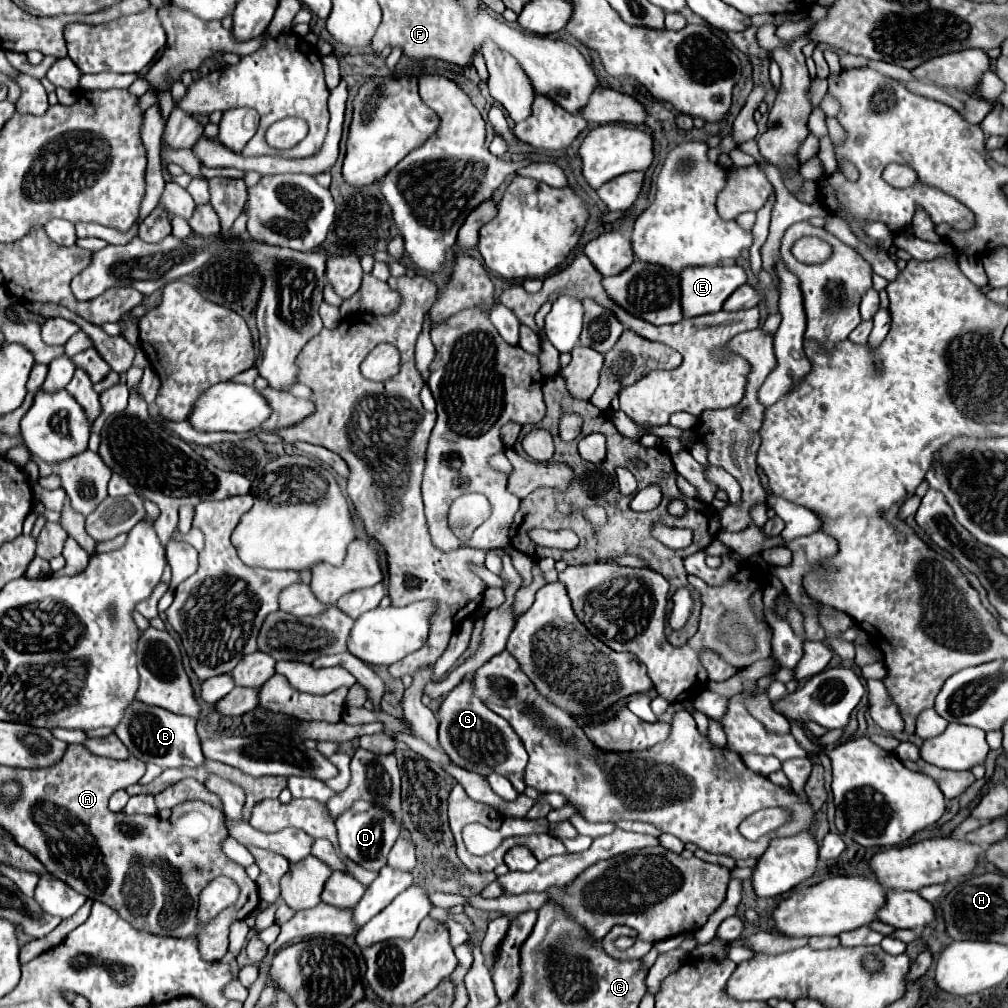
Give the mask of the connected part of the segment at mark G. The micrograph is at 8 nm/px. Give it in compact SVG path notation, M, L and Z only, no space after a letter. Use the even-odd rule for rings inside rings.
M474 673L466 675L460 685L456 685L442 701L438 709L438 719L440 719L440 747L448 753L454 765L474 771L480 775L490 775L490 773L500 773L510 779L514 789L518 793L524 793L524 767L528 753L520 741L520 737L514 733L512 725L490 711L482 699L474 695Z

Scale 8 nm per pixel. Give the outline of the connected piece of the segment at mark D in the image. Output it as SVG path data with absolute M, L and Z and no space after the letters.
M362 799L356 801L346 813L342 813L336 819L336 829L338 829L342 853L348 859L356 861L358 865L362 865L364 869L370 869L370 871L380 871L386 865L388 853L400 835L400 825L390 811L386 811L384 807L380 807L376 803L362 801Z

